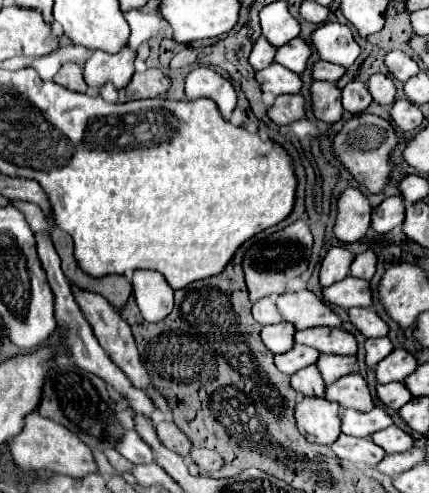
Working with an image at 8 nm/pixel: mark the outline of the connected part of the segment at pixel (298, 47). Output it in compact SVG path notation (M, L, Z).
M301 37L291 39L287 45L283 45L275 51L275 63L287 67L289 71L293 71L297 75L303 73L309 57L311 57L311 47Z

